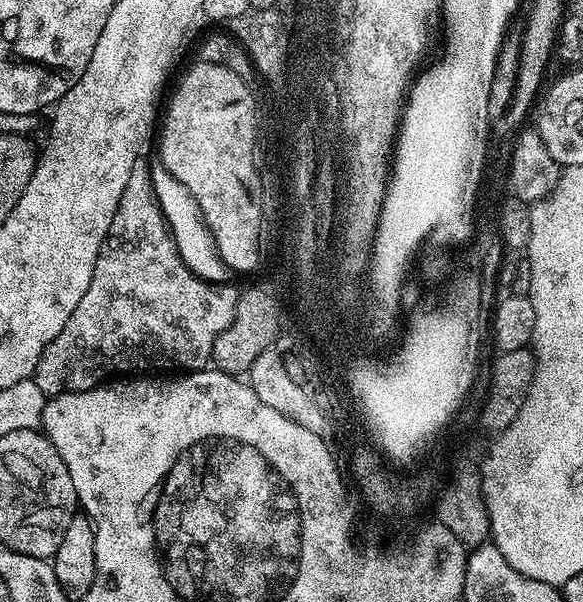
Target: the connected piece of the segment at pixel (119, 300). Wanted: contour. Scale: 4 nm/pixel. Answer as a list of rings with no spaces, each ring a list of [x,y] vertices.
[[[138,150],[136,157],[132,157],[132,165],[128,168],[128,177],[124,177],[124,189],[120,189],[120,198],[116,200],[116,213],[112,213],[112,221],[108,225],[108,233],[102,242],[100,249],[100,261],[96,265],[96,273],[84,289],[84,297],[76,301],[76,309],[68,313],[64,325],[56,329],[56,333],[44,345],[44,349],[38,358],[36,370],[42,374],[42,380],[47,388],[55,389],[64,386],[84,385],[85,383],[96,383],[107,378],[109,371],[118,371],[121,367],[186,367],[182,369],[198,369],[209,364],[213,360],[213,346],[219,340],[220,333],[228,329],[234,317],[242,291],[234,288],[233,282],[209,283],[204,277],[191,268],[184,261],[183,254],[180,253],[179,244],[172,233],[171,222],[168,221],[167,214],[164,213],[161,202],[157,200],[156,188],[152,181],[152,169],[150,168],[151,156],[146,156],[145,150]]]

